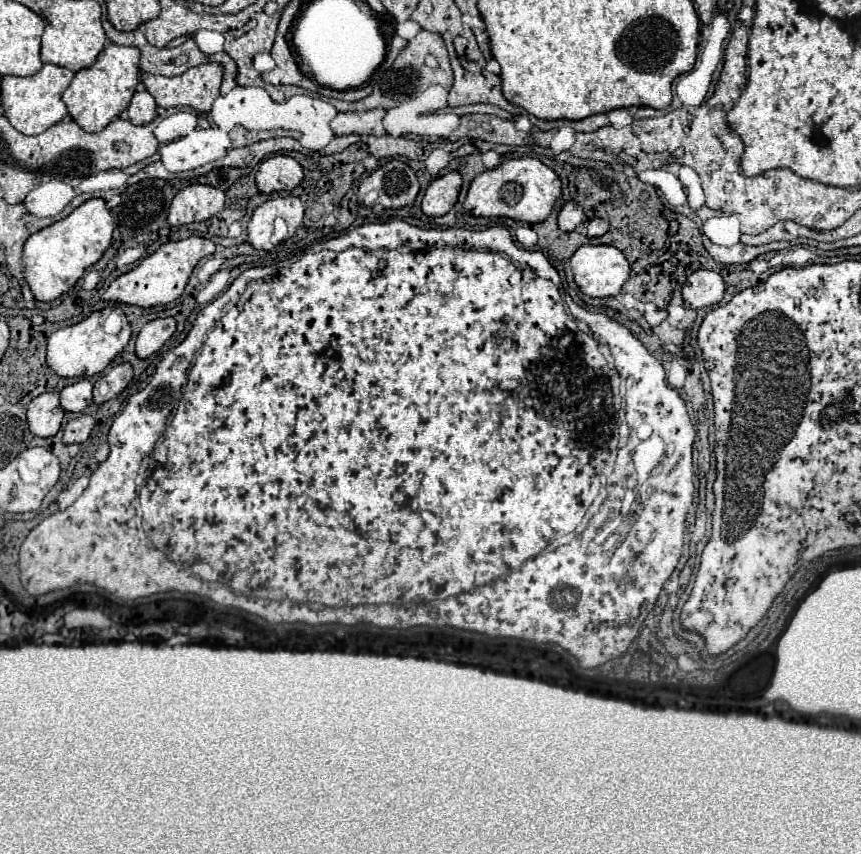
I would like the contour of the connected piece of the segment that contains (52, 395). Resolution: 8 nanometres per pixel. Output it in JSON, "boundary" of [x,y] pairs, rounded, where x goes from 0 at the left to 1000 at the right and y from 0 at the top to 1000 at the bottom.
{"boundary":[[[52,459],[36,468],[31,475],[31,496],[38,511],[57,513],[64,511],[71,501],[75,480],[71,478],[66,459]]]}

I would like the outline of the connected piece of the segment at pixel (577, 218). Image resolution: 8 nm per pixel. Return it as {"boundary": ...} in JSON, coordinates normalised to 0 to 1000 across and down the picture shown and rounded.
{"boundary":[[[659,237],[652,248],[649,248],[649,269],[654,272],[666,272],[679,260],[679,248],[670,237]]]}

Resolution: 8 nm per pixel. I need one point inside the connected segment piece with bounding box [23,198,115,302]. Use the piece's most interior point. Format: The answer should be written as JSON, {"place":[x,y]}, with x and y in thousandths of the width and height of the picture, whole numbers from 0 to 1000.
{"place":[64,301]}

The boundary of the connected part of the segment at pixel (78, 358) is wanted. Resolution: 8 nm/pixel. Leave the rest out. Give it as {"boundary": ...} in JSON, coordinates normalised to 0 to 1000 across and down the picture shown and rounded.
{"boundary":[[[120,361],[115,365],[108,365],[92,379],[71,384],[62,389],[55,398],[55,426],[69,438],[69,440],[110,440],[120,436],[148,405],[152,396],[152,382],[141,361]]]}

